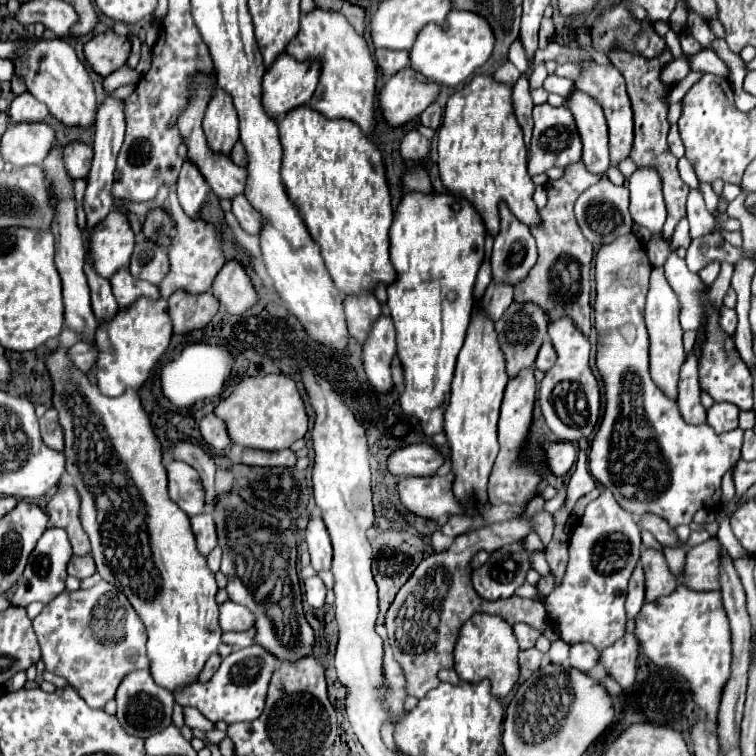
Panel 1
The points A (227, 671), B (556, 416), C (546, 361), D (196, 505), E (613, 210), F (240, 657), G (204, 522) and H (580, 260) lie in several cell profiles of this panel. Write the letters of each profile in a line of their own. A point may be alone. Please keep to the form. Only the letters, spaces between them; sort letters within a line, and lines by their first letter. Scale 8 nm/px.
A F
B
C
D
E
G
H

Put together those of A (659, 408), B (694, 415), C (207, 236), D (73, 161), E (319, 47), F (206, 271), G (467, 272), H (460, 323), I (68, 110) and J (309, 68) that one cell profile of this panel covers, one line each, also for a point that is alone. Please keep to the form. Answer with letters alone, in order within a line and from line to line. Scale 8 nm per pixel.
A
B
C F
D
E
G H
I
J

